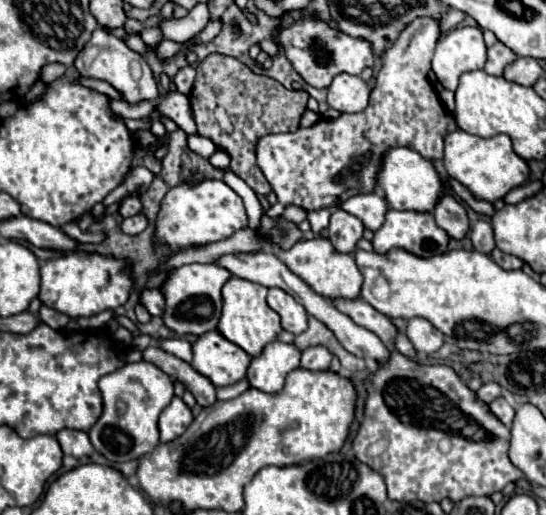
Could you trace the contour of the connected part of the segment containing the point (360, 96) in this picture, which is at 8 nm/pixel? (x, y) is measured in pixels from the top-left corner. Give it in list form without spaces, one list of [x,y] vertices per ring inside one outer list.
[[[338,75],[328,87],[328,105],[340,113],[360,113],[368,105],[370,89],[354,75]]]

